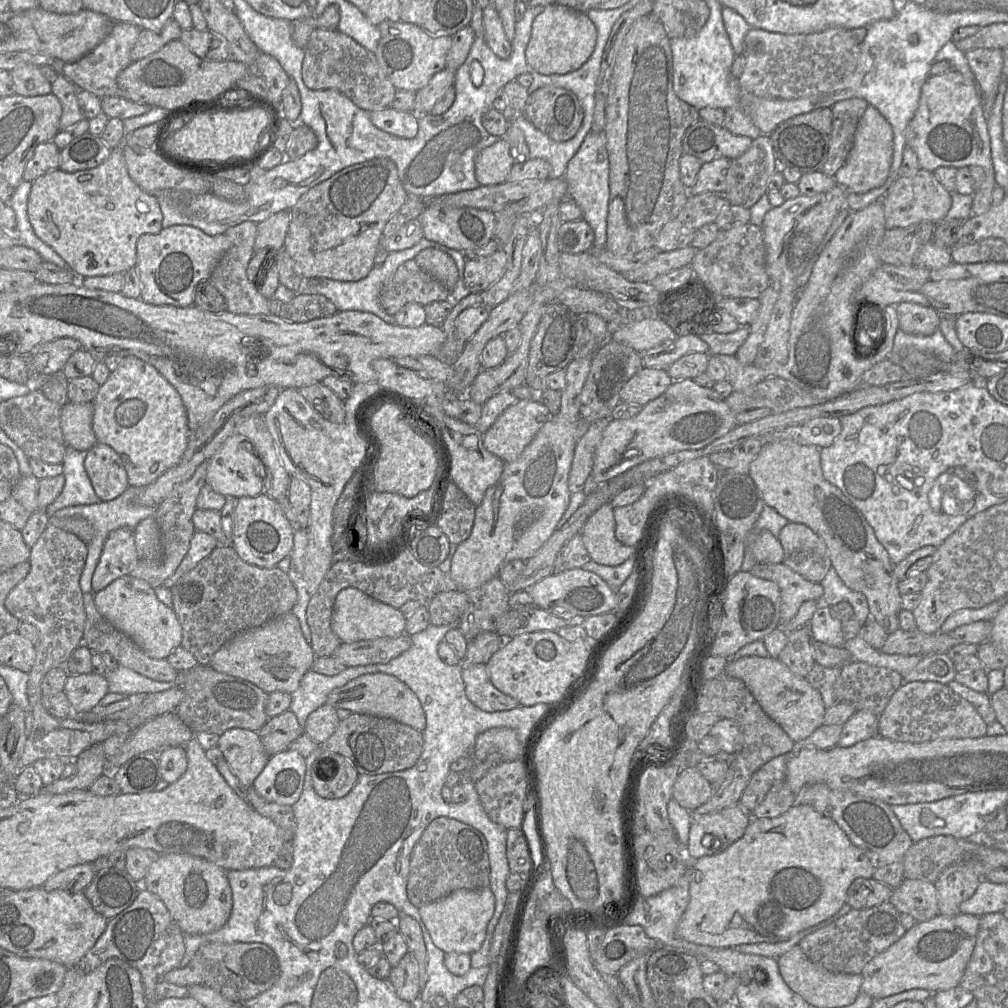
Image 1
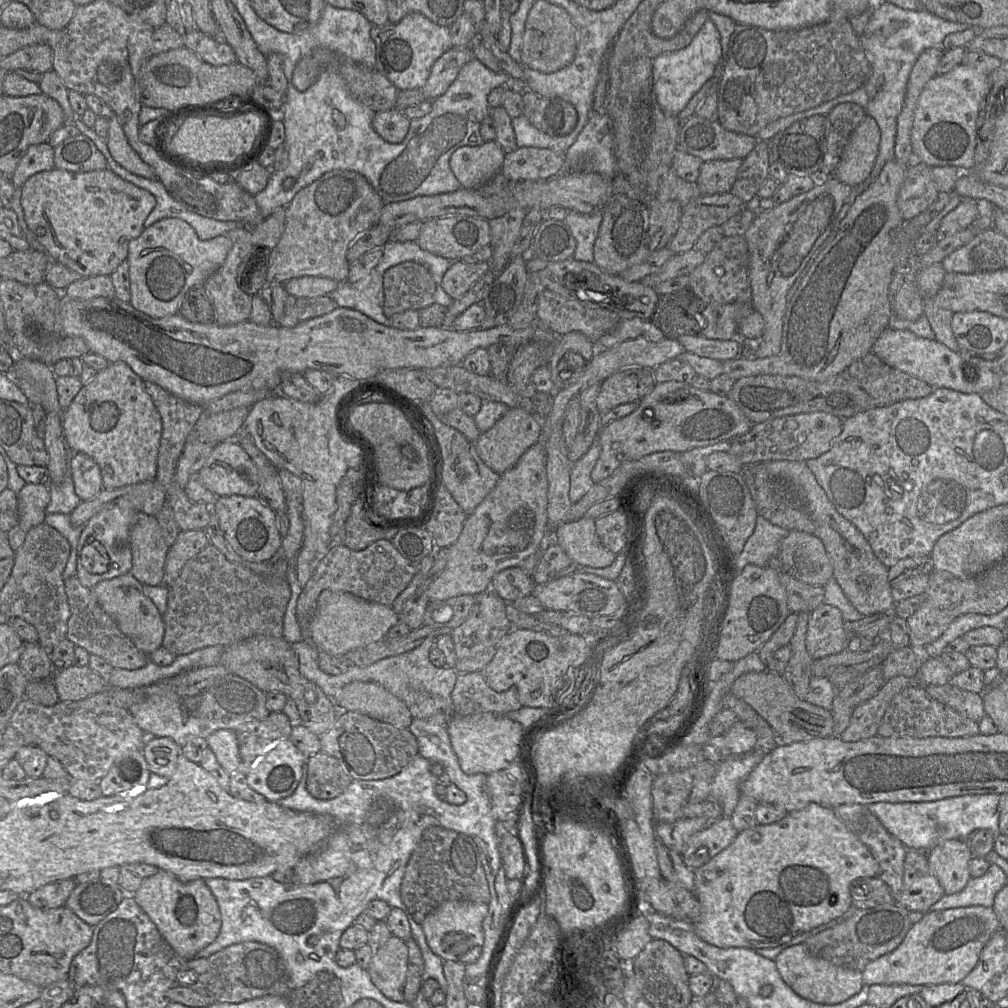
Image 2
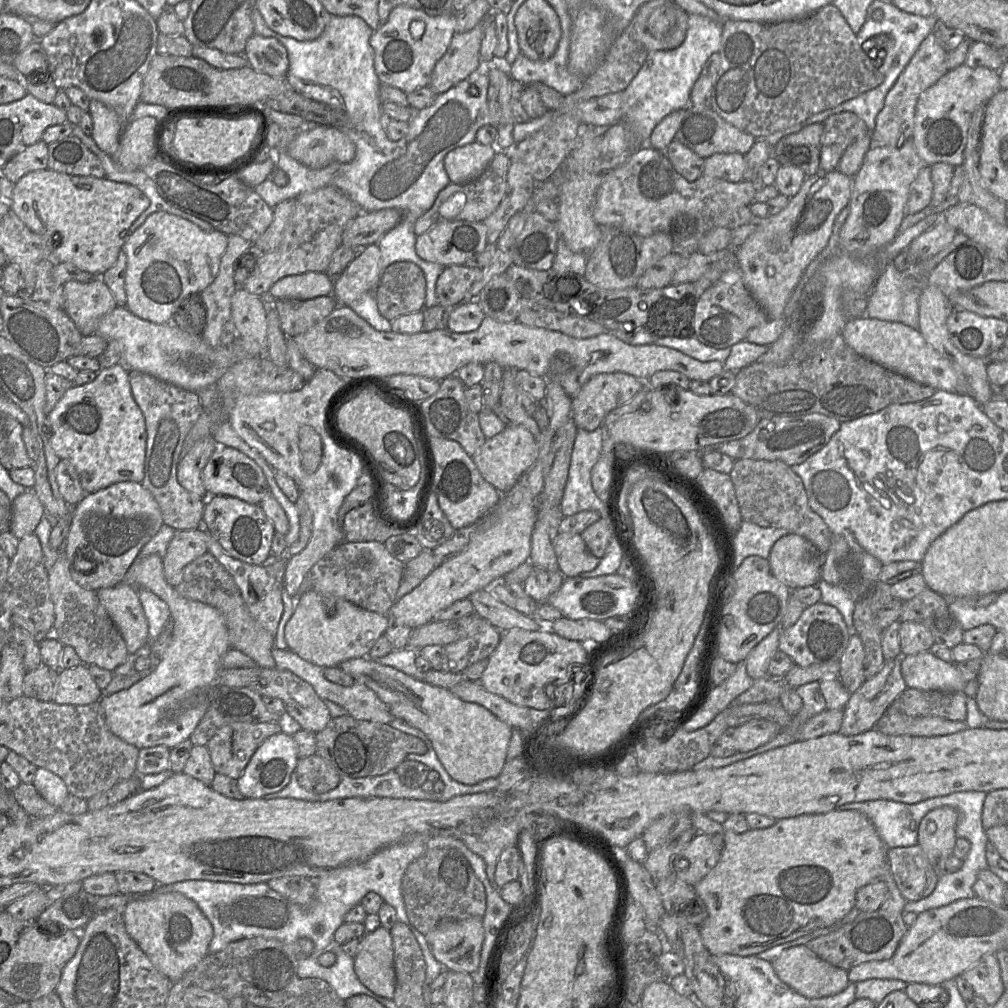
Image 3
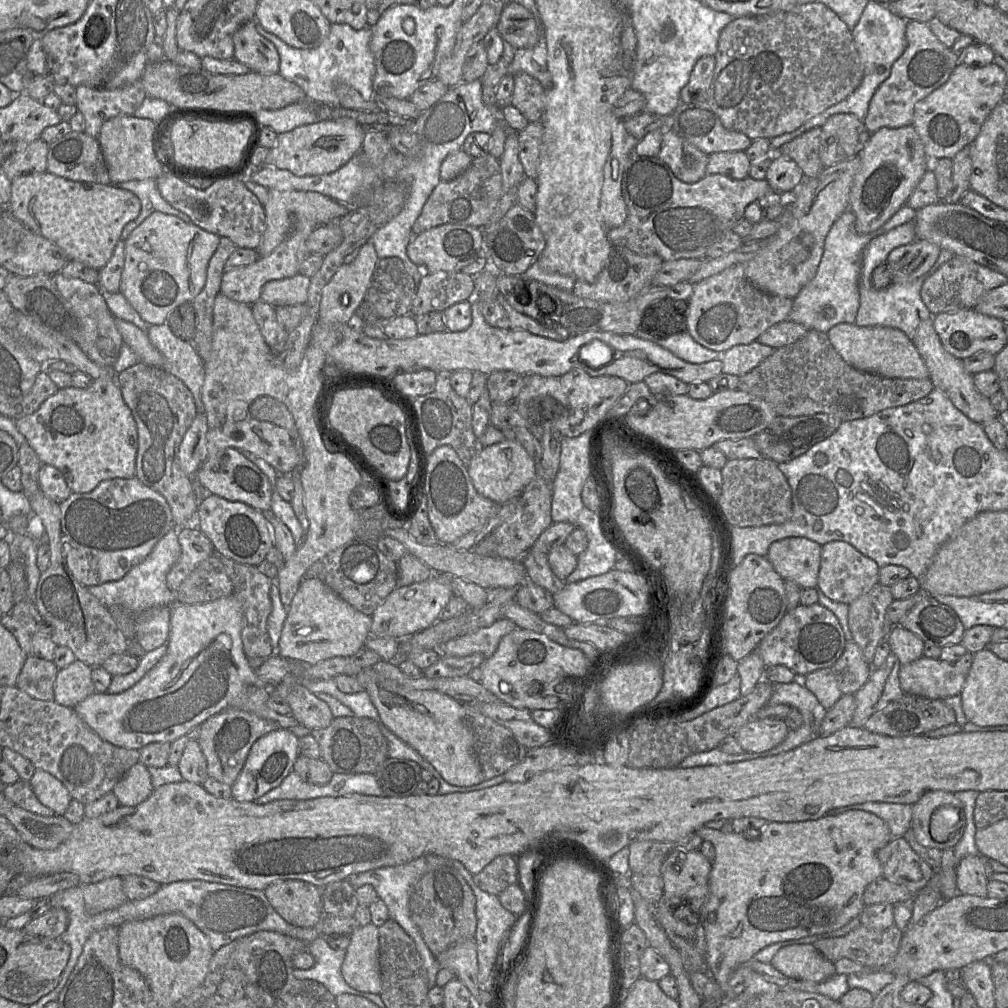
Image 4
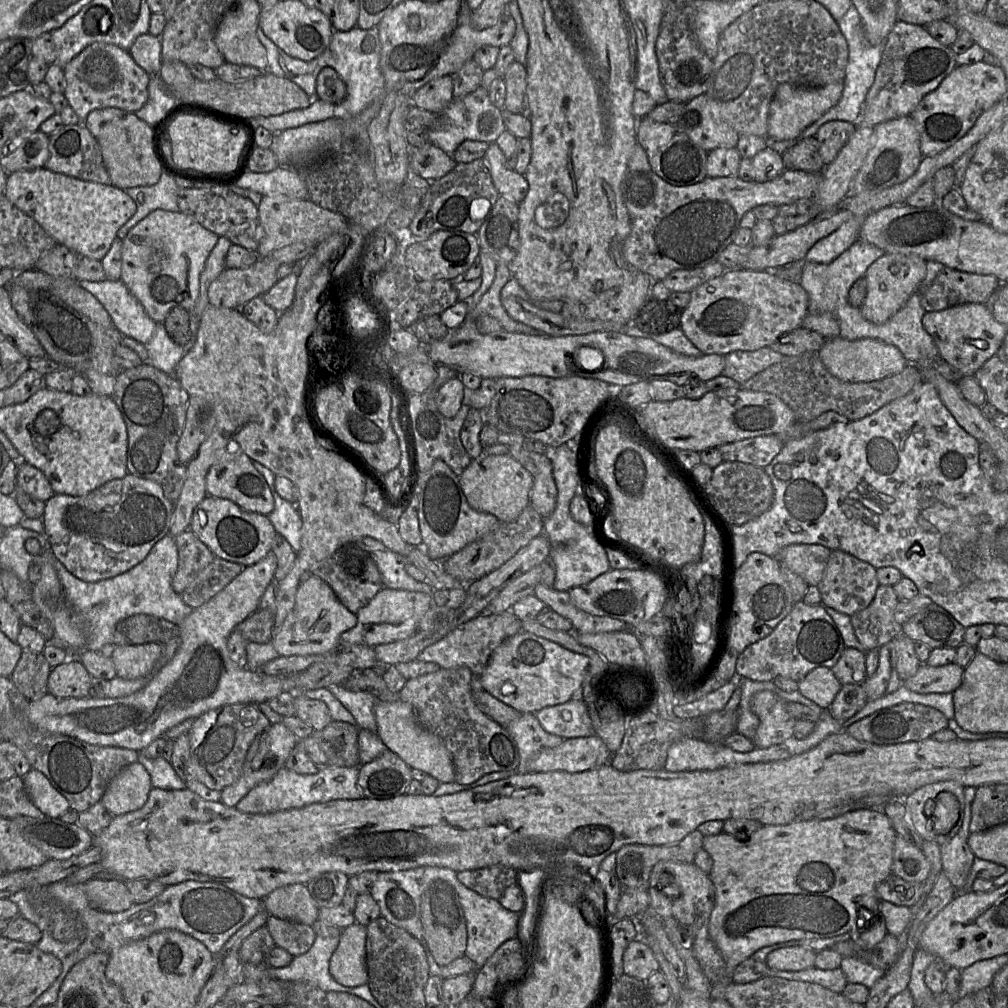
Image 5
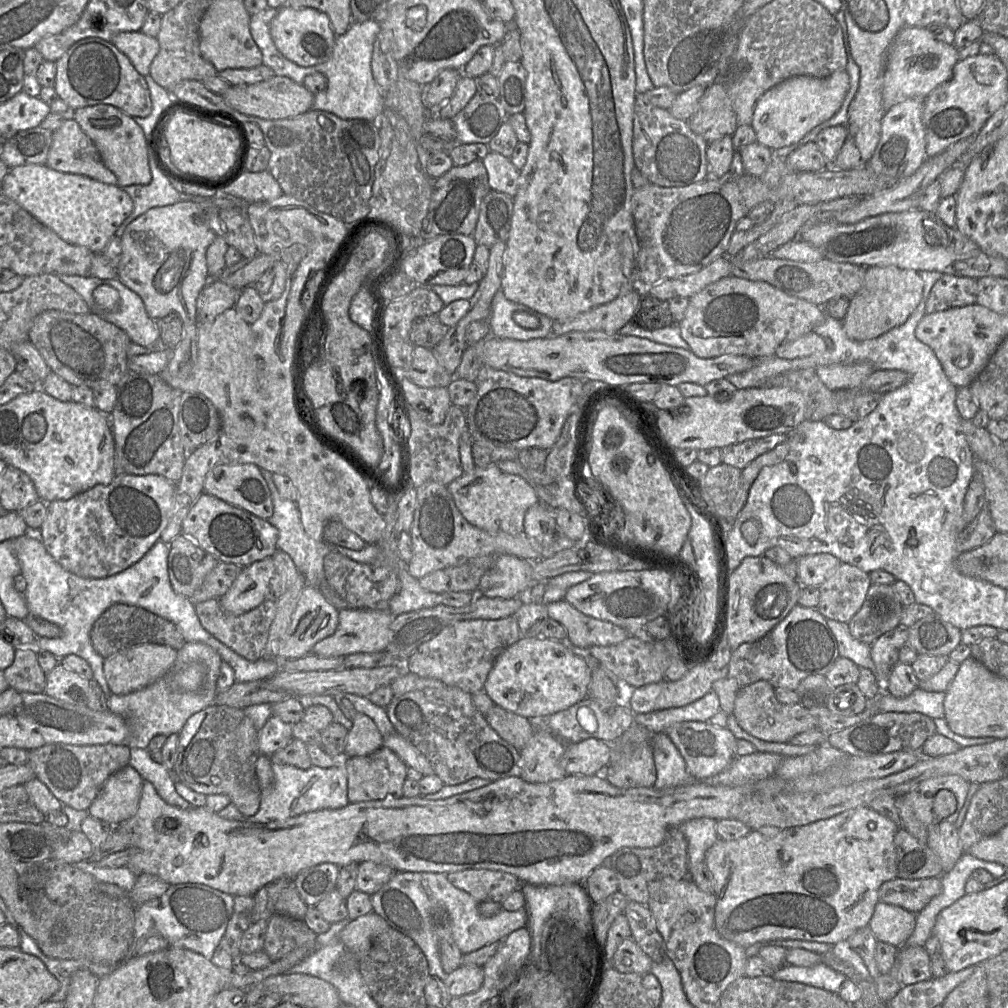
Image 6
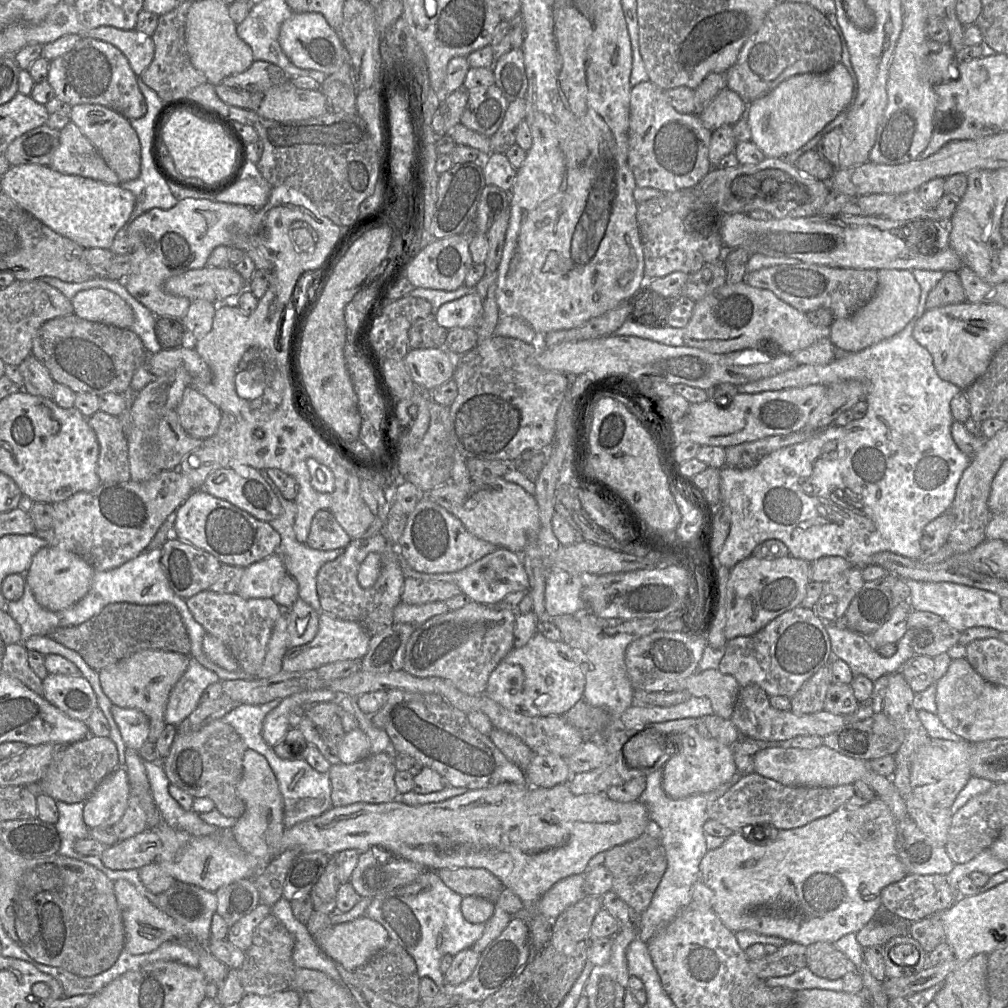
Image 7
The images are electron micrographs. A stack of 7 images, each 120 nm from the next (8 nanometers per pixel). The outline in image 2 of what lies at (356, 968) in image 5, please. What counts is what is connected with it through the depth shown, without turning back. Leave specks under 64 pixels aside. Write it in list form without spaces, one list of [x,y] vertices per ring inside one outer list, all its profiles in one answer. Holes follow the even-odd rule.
[[[392,935],[375,948],[367,972],[374,985],[390,1000],[404,1002],[404,985],[408,968],[405,941]]]

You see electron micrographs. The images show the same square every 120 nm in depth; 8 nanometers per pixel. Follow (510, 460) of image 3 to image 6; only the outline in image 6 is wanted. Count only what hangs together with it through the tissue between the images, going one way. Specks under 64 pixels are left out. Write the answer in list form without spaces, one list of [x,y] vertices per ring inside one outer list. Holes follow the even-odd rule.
[[[496,463],[475,467],[472,472],[463,473],[447,485],[456,507],[473,526],[487,532],[505,532],[511,535],[523,533],[527,510],[539,502],[530,484],[514,474],[502,472]]]

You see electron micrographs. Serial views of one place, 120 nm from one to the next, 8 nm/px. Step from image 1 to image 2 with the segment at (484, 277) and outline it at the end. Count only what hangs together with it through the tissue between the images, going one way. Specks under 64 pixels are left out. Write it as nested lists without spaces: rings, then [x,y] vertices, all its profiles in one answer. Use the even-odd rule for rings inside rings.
[[[455,261],[442,278],[443,290],[454,300],[461,298],[490,269],[490,261],[467,264]]]

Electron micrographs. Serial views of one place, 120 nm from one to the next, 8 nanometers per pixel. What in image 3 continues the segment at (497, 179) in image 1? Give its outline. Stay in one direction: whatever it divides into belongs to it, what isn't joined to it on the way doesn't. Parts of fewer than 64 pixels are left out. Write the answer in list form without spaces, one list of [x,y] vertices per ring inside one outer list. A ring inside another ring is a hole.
[[[469,143],[449,151],[444,169],[453,184],[464,184],[479,177],[498,150],[495,145]]]

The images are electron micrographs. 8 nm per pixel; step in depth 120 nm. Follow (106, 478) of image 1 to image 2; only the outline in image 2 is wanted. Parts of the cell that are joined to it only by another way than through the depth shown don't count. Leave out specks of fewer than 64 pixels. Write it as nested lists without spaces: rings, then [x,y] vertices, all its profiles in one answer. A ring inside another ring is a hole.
[[[73,453],[69,462],[74,490],[82,502],[94,499],[103,490],[97,463],[84,453]]]

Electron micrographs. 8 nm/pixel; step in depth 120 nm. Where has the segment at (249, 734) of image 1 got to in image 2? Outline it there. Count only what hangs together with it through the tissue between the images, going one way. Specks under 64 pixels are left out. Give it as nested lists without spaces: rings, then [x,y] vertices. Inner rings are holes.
[[[218,730],[208,737],[207,742],[219,764],[228,773],[242,770],[239,744],[234,730]]]

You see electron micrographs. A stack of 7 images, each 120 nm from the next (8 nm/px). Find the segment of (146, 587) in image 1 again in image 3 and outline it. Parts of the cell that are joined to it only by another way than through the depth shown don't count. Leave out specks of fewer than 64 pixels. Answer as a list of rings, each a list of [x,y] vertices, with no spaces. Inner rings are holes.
[[[119,583],[96,592],[124,639],[128,653],[134,653],[145,645],[148,641],[148,624],[139,600],[139,589]]]

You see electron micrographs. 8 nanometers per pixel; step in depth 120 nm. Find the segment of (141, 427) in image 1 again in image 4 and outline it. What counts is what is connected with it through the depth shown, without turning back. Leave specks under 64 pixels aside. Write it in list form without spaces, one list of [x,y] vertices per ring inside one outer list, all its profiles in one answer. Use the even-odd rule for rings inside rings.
[[[103,374],[86,388],[59,389],[37,411],[15,420],[41,463],[61,471],[73,493],[88,493],[104,480],[135,475],[137,428],[115,374]]]

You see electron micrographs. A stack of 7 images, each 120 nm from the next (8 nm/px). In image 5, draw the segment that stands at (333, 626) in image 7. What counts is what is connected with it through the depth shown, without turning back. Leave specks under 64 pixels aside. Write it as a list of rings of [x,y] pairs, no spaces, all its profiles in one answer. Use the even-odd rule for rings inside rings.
[[[382,588],[366,606],[358,610],[356,625],[341,634],[340,644],[376,647],[403,640],[417,631],[420,619],[433,604],[432,594]]]

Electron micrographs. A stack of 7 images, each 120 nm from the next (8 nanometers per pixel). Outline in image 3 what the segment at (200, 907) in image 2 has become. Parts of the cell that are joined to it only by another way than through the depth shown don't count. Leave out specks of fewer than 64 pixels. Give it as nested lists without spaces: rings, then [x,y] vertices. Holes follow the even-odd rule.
[[[176,892],[151,893],[131,899],[123,911],[123,919],[129,936],[172,983],[178,982],[208,954],[213,938],[213,927],[197,904]]]

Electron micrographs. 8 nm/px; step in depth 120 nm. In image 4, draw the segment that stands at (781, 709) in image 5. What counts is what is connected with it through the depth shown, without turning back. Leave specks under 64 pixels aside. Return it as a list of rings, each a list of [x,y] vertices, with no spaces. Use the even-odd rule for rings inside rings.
[[[753,718],[733,736],[745,752],[761,753],[782,743],[788,732],[785,719]]]

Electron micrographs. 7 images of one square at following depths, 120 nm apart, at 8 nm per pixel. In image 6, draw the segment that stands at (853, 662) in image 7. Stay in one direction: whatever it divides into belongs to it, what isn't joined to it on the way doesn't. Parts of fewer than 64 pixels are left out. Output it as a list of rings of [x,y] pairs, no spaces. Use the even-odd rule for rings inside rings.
[[[826,619],[838,645],[839,656],[848,658],[860,668],[868,668],[875,673],[875,665],[871,658],[871,646],[854,638],[849,625],[832,619]]]

